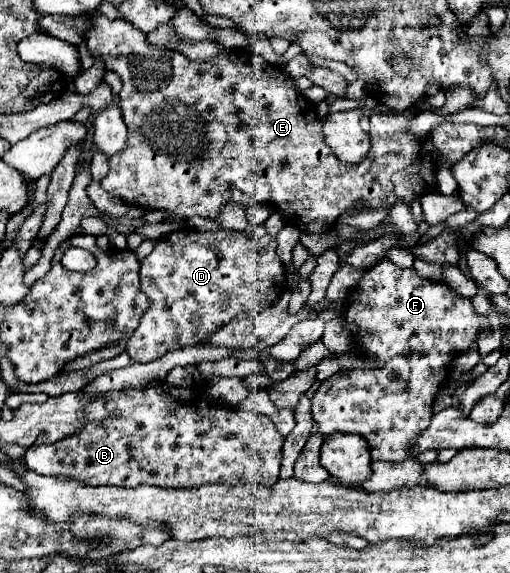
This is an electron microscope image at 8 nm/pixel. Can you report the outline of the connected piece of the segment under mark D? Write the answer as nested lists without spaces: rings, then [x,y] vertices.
[[[179,229],[157,239],[139,271],[141,291],[149,297],[151,307],[127,341],[127,353],[139,363],[149,363],[167,351],[203,343],[239,313],[257,313],[271,307],[287,289],[285,265],[276,248],[273,236],[255,239],[249,233],[225,229],[217,233]]]

